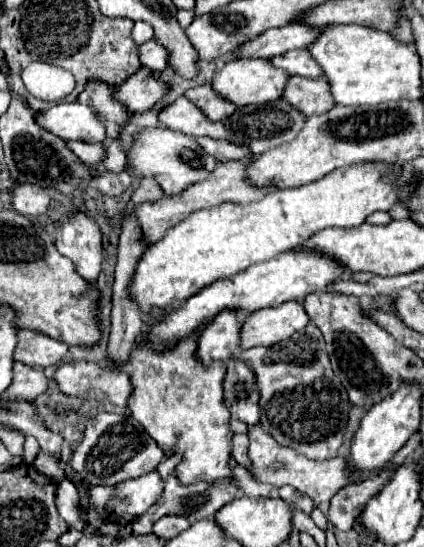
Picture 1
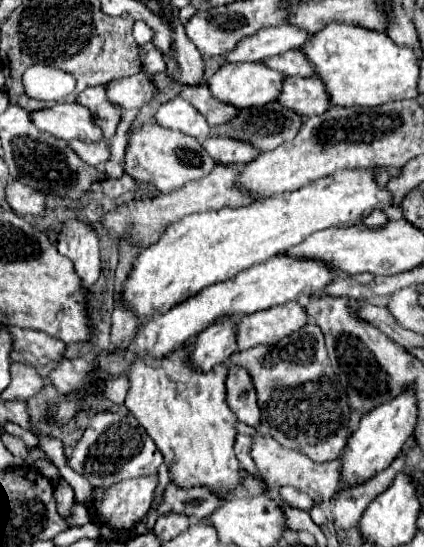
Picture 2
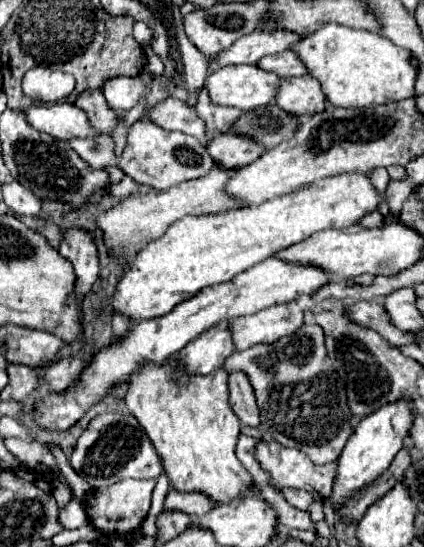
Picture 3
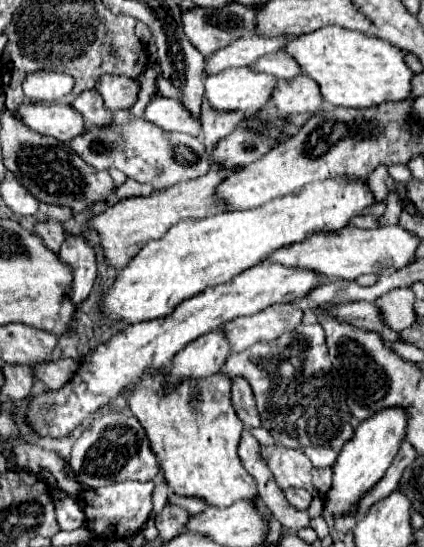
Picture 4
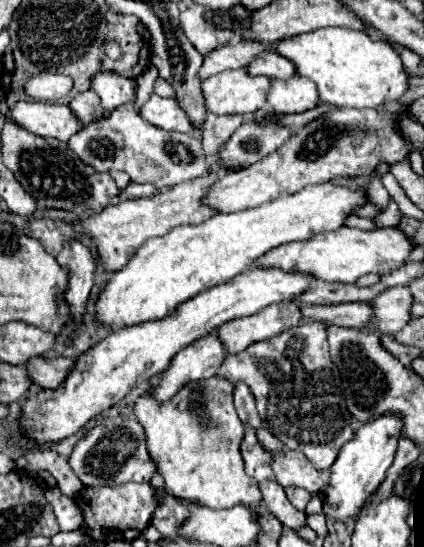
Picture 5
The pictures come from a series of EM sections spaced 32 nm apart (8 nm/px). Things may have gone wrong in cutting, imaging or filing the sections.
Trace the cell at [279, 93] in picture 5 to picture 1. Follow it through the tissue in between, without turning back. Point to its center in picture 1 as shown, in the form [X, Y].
[310, 96]

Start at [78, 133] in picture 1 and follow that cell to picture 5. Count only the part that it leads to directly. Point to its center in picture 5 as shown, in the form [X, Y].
[47, 121]

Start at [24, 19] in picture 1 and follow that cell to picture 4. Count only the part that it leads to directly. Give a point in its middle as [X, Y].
[60, 27]

